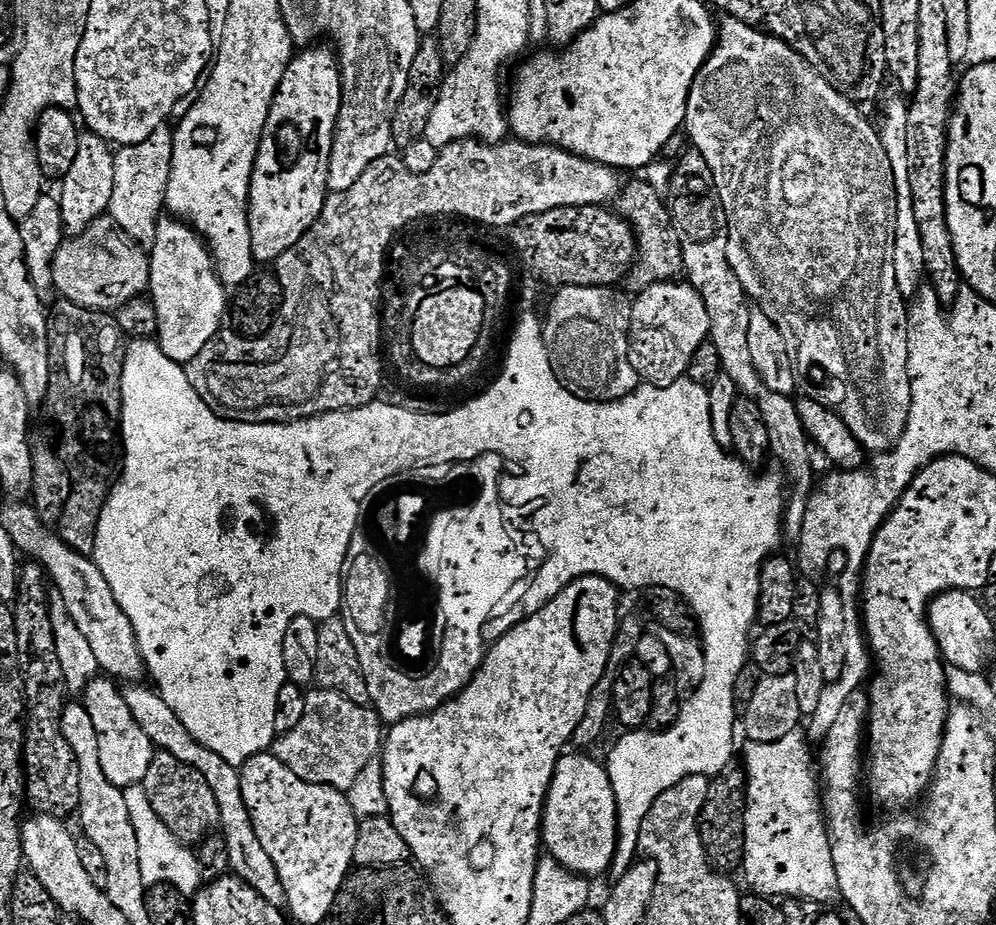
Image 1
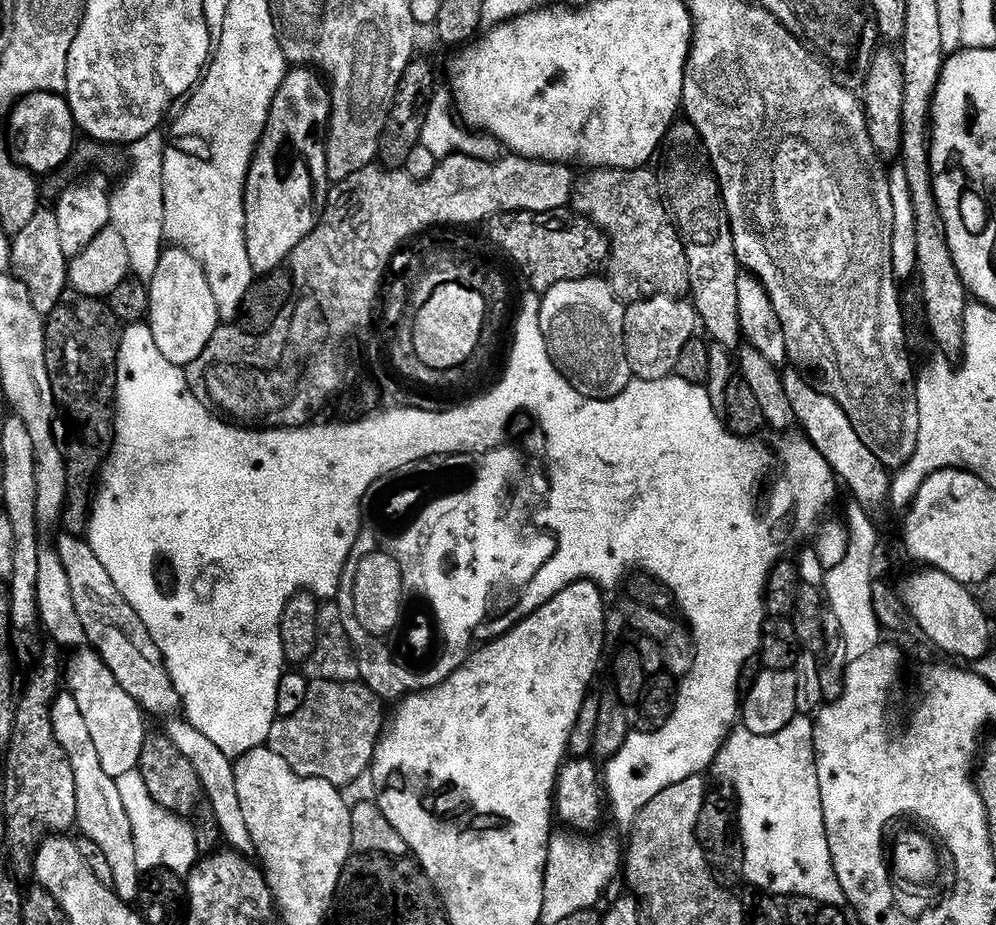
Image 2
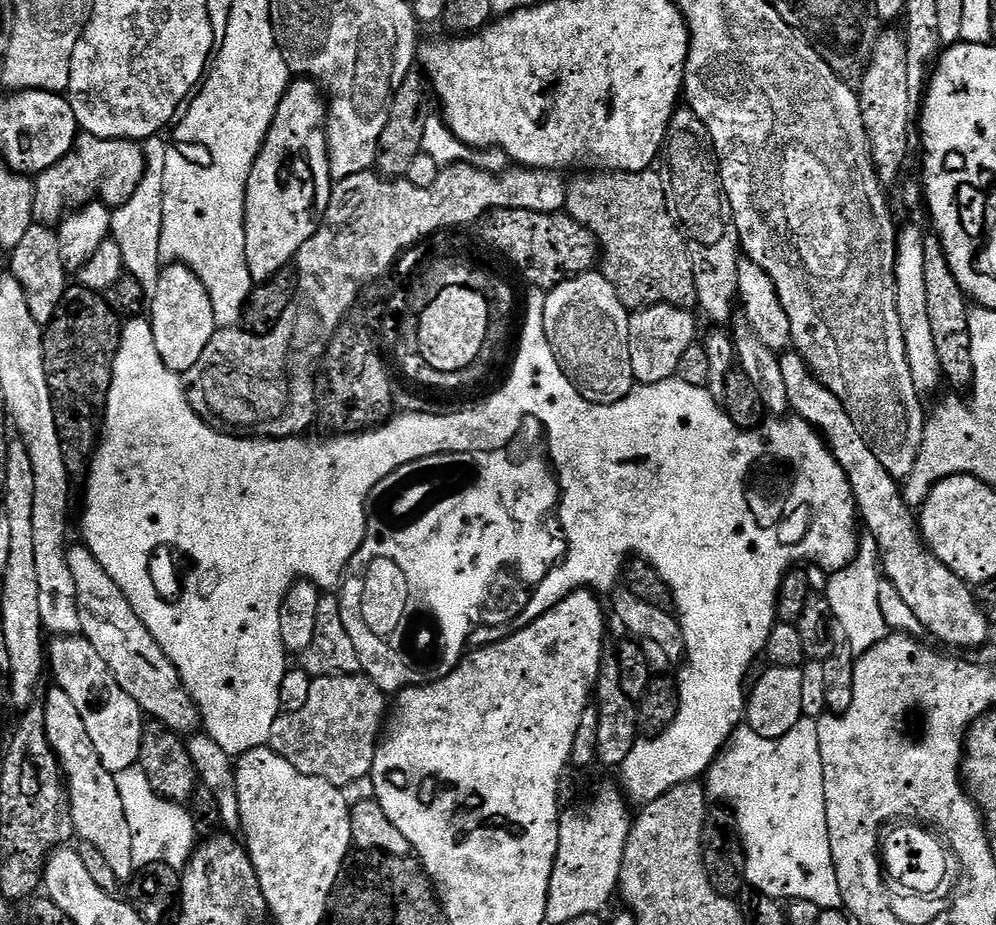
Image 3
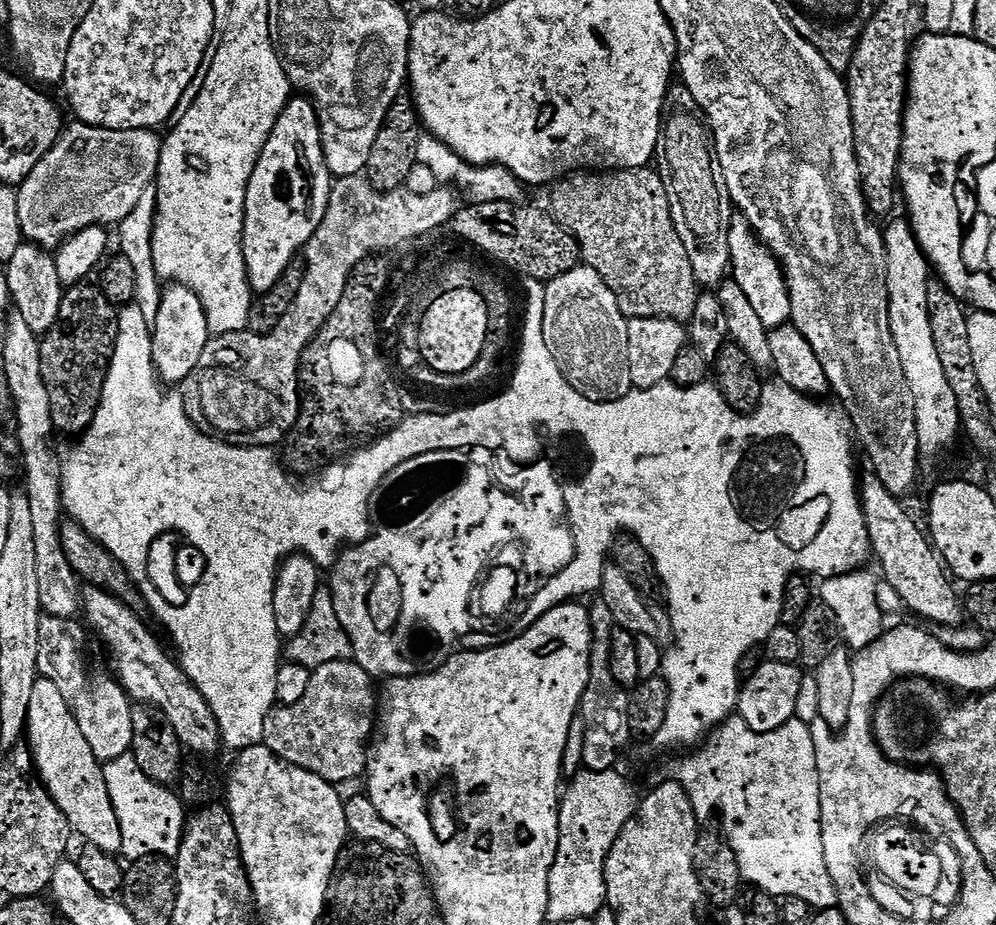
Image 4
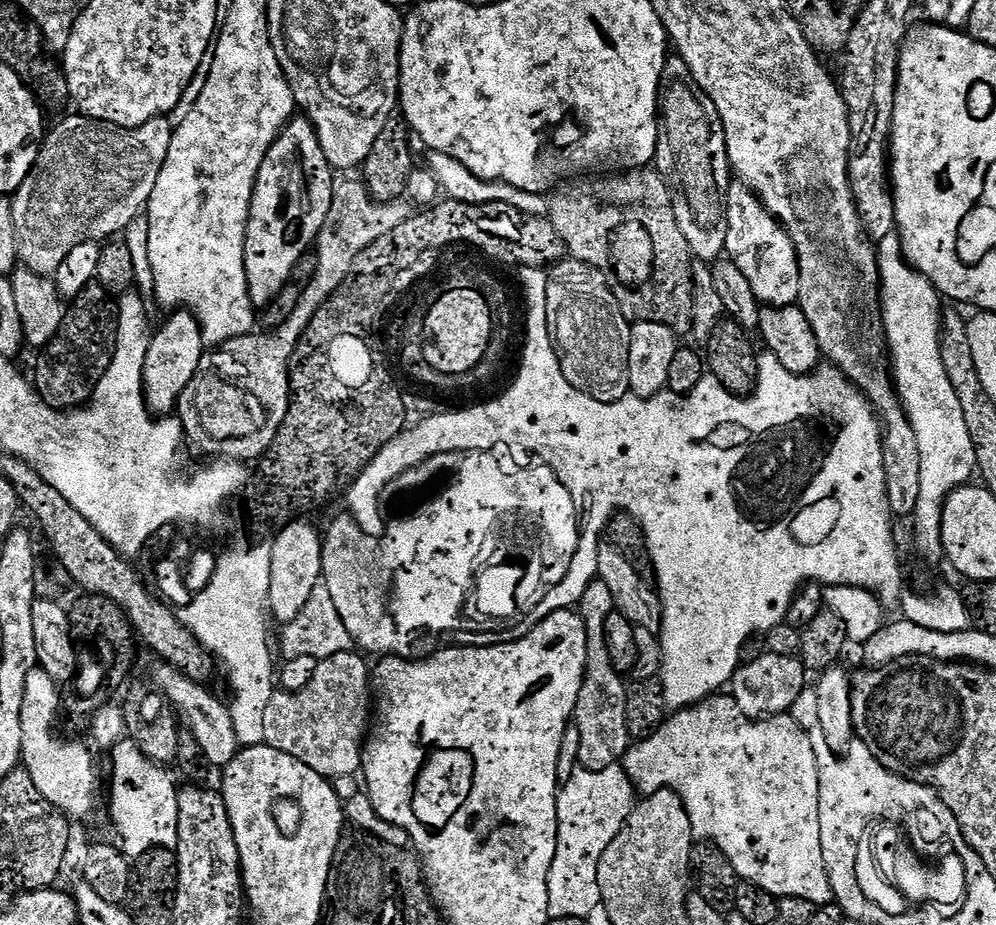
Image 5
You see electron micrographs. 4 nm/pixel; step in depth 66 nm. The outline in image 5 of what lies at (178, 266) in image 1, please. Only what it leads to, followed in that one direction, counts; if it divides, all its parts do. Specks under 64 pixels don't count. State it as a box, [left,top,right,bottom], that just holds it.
[144,310,206,414]

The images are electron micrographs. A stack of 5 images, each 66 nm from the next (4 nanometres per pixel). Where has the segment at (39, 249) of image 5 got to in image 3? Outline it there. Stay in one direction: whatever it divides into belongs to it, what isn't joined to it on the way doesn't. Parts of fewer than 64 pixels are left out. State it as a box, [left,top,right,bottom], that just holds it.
[32,134,144,226]

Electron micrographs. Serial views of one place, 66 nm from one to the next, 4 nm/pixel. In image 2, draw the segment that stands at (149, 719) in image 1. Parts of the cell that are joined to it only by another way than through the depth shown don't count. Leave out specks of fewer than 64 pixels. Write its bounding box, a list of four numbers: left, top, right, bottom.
[166,718,253,854]

